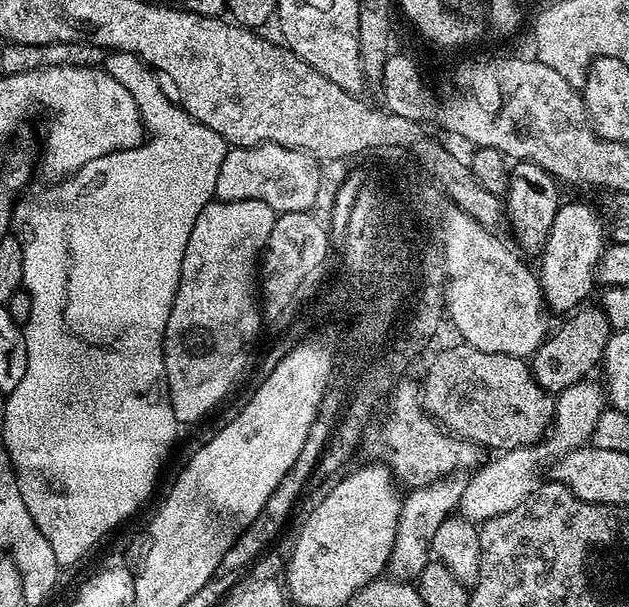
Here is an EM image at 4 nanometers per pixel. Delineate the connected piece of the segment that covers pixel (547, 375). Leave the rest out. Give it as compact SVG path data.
M583 306L574 314L568 315L567 320L559 329L552 331L544 340L541 347L530 357L531 372L535 381L548 394L558 394L565 391L569 386L588 379L591 371L600 367L603 352L607 348L607 341L613 335L613 329L607 322L598 307L587 308Z

